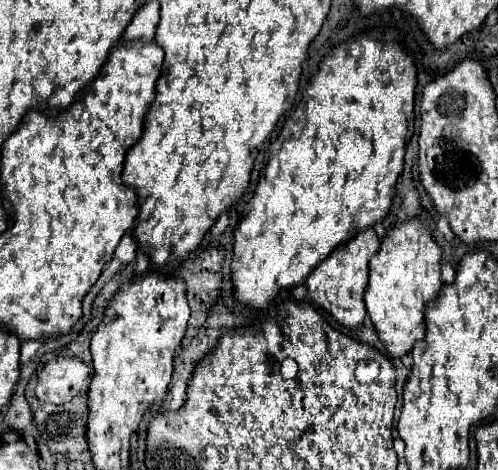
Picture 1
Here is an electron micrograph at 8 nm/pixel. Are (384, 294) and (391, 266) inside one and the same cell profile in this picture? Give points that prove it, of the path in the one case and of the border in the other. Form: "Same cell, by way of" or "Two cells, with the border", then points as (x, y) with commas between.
Same cell, by way of (387, 280)

